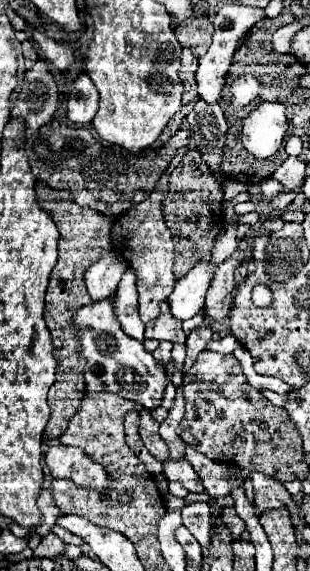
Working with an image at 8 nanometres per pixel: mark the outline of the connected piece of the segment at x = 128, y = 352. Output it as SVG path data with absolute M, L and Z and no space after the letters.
M113 298L79 308L73 320L75 320L75 326L79 328L83 354L87 358L87 366L85 366L87 390L89 392L113 392L127 400L135 400L149 410L159 408L165 388L169 384L167 368L161 366L153 358L153 354L145 352L141 342L127 338L123 334L115 318L115 312L113 312Z

